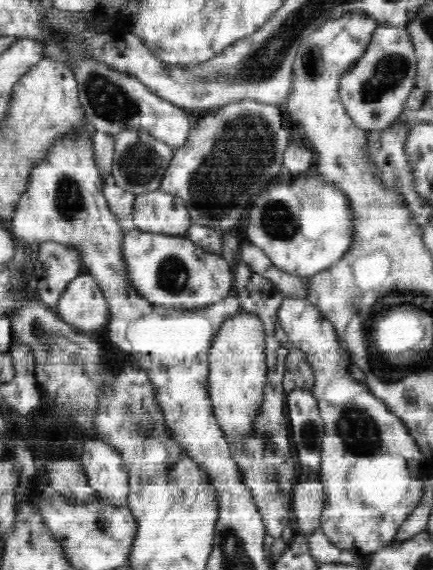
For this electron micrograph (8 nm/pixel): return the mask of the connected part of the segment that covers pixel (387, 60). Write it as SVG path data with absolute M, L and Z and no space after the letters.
M380 25L355 66L339 78L339 98L346 113L358 128L385 131L403 112L403 106L415 86L417 61L414 44L405 26Z

